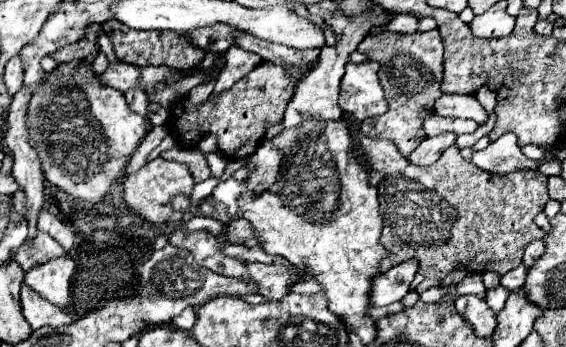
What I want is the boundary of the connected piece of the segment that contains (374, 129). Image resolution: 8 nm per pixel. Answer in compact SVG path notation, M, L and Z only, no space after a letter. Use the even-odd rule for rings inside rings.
M438 30L430 32L380 32L366 36L358 50L366 54L370 60L380 64L380 78L386 92L388 110L376 118L368 118L360 124L360 132L370 138L392 140L402 156L408 156L424 138L422 122L434 114L434 102L440 98L440 82L442 82L442 54L444 46Z

